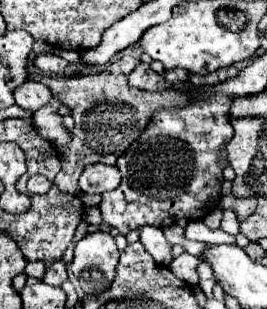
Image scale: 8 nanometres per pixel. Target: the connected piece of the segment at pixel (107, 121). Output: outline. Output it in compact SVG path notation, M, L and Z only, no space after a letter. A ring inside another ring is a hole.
M126 56L126 66L120 62L120 74L100 72L92 76L78 76L78 78L50 78L38 72L30 72L28 78L38 80L46 84L60 100L62 104L68 104L72 108L72 116L76 120L76 126L72 130L72 144L60 152L62 170L54 178L54 184L58 190L68 194L80 194L78 190L78 178L82 170L90 164L102 162L102 164L116 164L118 156L146 130L150 118L156 114L156 110L170 110L170 108L186 108L192 98L188 92L180 92L174 88L162 90L162 92L144 92L128 84L128 74L136 66L136 58Z

